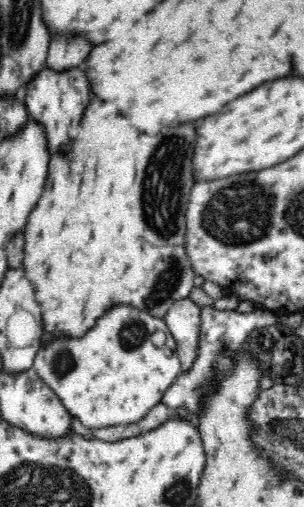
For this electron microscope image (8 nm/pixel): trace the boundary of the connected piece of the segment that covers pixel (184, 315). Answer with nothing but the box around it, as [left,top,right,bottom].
[163,298,200,371]

